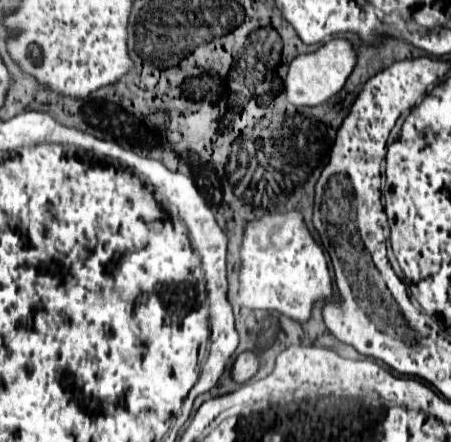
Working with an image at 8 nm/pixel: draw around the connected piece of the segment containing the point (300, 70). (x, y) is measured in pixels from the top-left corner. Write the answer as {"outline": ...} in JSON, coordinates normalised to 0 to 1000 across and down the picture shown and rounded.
{"outline":[[[756,86],[729,90],[725,100],[716,100],[707,113],[690,122],[659,127],[641,149],[641,167],[632,181],[636,226],[654,240],[703,240],[703,235],[725,231],[734,217],[743,217],[761,199],[783,149],[787,149],[783,104]]]}

